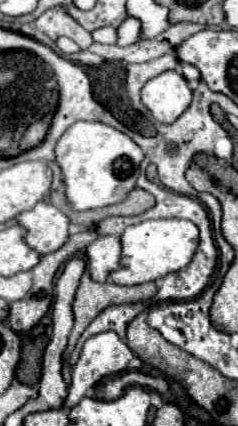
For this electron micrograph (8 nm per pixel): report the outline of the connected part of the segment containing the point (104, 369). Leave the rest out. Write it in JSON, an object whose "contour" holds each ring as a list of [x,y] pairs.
{"contour":[[[105,331],[105,333],[99,333],[97,337],[87,339],[85,345],[83,345],[83,349],[81,349],[79,361],[77,361],[75,367],[73,367],[71,387],[69,387],[69,395],[67,395],[67,399],[65,399],[65,407],[71,409],[73,405],[77,405],[77,401],[81,401],[83,397],[91,395],[89,391],[93,391],[101,379],[113,377],[113,375],[117,375],[117,373],[123,373],[133,357],[135,357],[135,355],[133,355],[131,349],[127,347],[127,343],[121,341],[121,337],[117,337],[117,333],[113,333],[113,331]]]}

